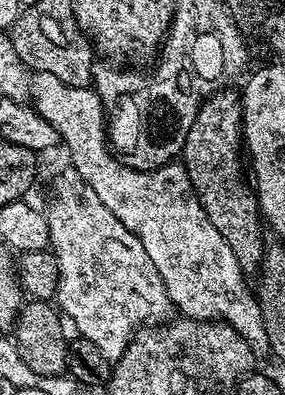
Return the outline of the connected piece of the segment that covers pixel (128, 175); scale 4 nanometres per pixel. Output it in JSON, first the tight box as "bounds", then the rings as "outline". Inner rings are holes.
{"bounds":[30,72,268,346],"outline":[[[33,72],[30,77],[30,101],[36,112],[41,113],[58,131],[63,148],[68,148],[72,156],[71,168],[82,175],[86,183],[90,183],[98,199],[102,199],[107,209],[114,211],[114,215],[137,237],[142,247],[146,247],[146,255],[150,255],[152,268],[166,287],[173,306],[188,315],[211,315],[223,324],[231,325],[247,339],[249,345],[263,346],[268,336],[264,330],[257,294],[248,290],[249,278],[238,267],[238,259],[234,259],[230,243],[222,239],[218,227],[214,227],[214,223],[207,218],[183,164],[169,163],[152,172],[134,170],[124,165],[109,146],[106,112],[101,94],[95,88],[74,87],[70,83],[62,83],[62,79],[55,75]]]}

